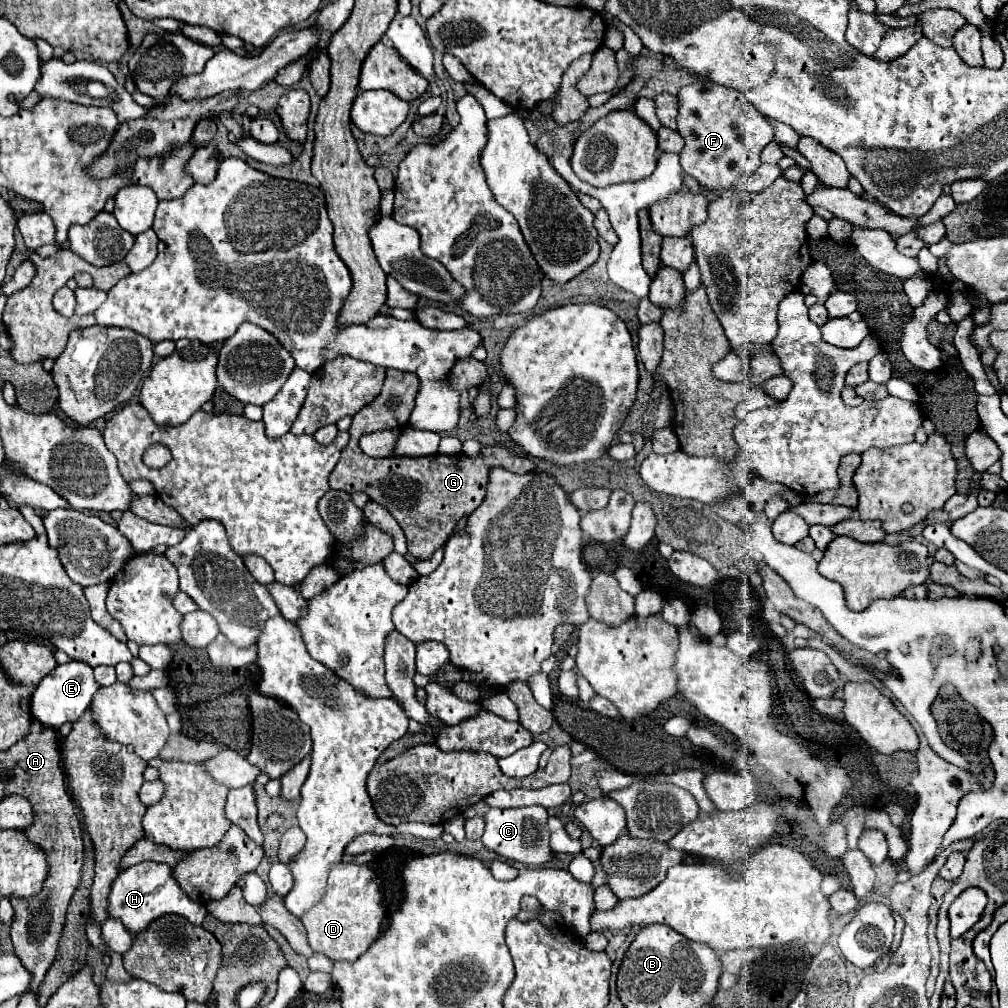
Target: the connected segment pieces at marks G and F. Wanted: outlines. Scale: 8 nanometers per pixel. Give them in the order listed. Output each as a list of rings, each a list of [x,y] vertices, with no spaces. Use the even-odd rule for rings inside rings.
[[[377,398],[355,414],[355,426],[349,428],[351,440],[341,452],[341,458],[329,476],[329,488],[345,492],[365,492],[371,500],[387,508],[401,524],[407,536],[407,548],[417,560],[427,560],[433,556],[435,550],[443,548],[447,538],[453,534],[457,522],[469,516],[485,500],[491,468],[501,466],[515,474],[537,470],[537,466],[529,458],[517,456],[515,452],[501,452],[501,448],[493,446],[483,446],[479,456],[475,458],[465,454],[435,454],[425,458],[371,458],[359,448],[359,438],[363,434],[359,428],[365,428],[367,420],[363,416],[377,416]]]
[[[697,80],[683,86],[677,98],[677,130],[685,140],[681,168],[687,176],[695,178],[711,192],[721,194],[761,166],[761,150],[775,138],[775,128],[743,92],[709,80]]]

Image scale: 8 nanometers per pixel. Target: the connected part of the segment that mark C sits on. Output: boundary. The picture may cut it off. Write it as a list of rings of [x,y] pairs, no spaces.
[[[485,802],[473,804],[463,812],[465,818],[473,816],[483,816],[485,818],[485,834],[481,838],[483,846],[507,860],[521,862],[525,866],[543,866],[545,862],[551,862],[555,858],[555,852],[549,846],[549,826],[547,826],[547,810],[541,806],[521,806],[521,808],[511,808],[511,810],[501,810],[501,808],[491,808]]]

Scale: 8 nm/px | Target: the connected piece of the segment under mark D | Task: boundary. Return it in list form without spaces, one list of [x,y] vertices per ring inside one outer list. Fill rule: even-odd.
[[[339,862],[339,864],[335,864],[331,868],[323,900],[317,906],[313,906],[309,912],[305,912],[303,918],[301,918],[301,922],[307,928],[309,946],[315,952],[325,954],[331,960],[357,960],[361,954],[367,952],[367,948],[377,938],[377,934],[381,930],[383,916],[385,916],[385,910],[383,910],[383,904],[381,904],[381,888],[379,888],[379,880],[377,880],[375,872],[367,864],[357,866],[357,864]]]

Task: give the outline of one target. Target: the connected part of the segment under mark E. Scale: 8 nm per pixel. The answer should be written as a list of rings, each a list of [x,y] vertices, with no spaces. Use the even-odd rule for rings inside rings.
[[[75,660],[67,664],[59,664],[51,674],[47,674],[39,682],[37,692],[31,698],[33,718],[37,718],[43,724],[43,728],[51,728],[51,730],[61,728],[65,722],[75,722],[89,708],[97,688],[101,686],[93,678],[93,668],[89,664]]]

